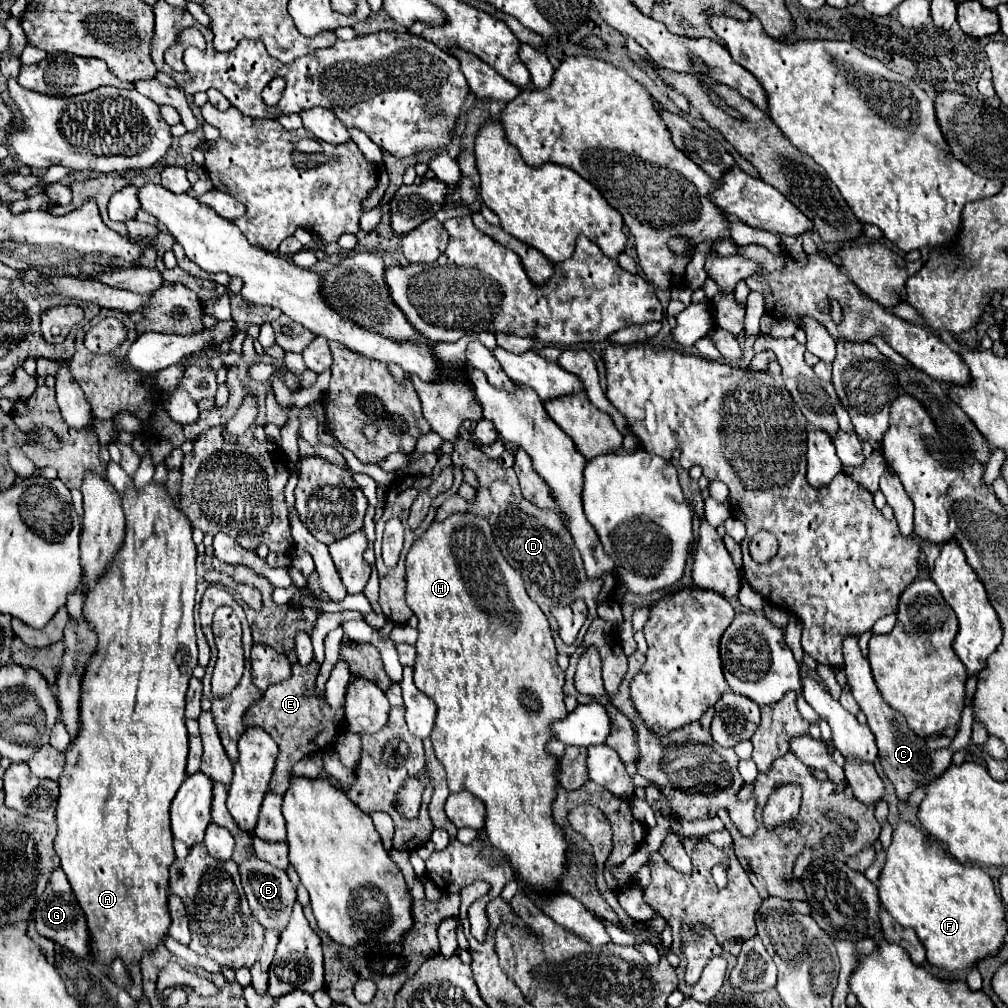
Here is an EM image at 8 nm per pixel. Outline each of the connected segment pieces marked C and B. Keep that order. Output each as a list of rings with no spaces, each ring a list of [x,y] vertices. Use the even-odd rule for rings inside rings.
[[[846,636],[844,644],[842,644],[842,652],[844,652],[844,670],[846,670],[846,676],[848,676],[848,684],[850,684],[850,692],[854,696],[854,700],[858,702],[860,710],[866,714],[868,718],[868,726],[870,730],[874,732],[876,736],[876,744],[878,744],[878,760],[880,760],[880,766],[886,774],[886,778],[894,784],[894,790],[898,794],[900,800],[904,800],[916,786],[924,784],[926,780],[934,778],[932,770],[930,770],[930,756],[942,756],[942,750],[934,750],[939,748],[948,748],[950,746],[950,738],[937,738],[927,741],[920,736],[916,736],[916,732],[912,732],[912,728],[908,728],[904,716],[900,716],[900,712],[896,712],[894,708],[890,708],[876,682],[874,682],[874,676],[872,676],[872,670],[870,670],[870,664],[868,660],[864,658],[860,646],[858,646],[858,636]]]
[[[214,782],[214,802],[212,802],[212,818],[218,826],[224,826],[230,830],[230,834],[236,838],[236,848],[234,848],[234,856],[232,860],[238,864],[238,872],[242,876],[242,886],[244,886],[244,892],[246,892],[246,898],[248,898],[248,904],[250,904],[250,910],[254,914],[254,918],[264,926],[264,928],[276,928],[278,932],[282,932],[288,924],[288,918],[290,918],[290,912],[292,912],[292,904],[294,904],[294,898],[296,898],[296,890],[294,890],[294,884],[290,882],[288,874],[264,860],[260,860],[256,854],[254,854],[254,848],[252,848],[252,834],[250,832],[244,832],[238,828],[238,824],[234,822],[234,818],[230,816],[228,808],[226,808],[226,786],[220,784],[220,782]]]

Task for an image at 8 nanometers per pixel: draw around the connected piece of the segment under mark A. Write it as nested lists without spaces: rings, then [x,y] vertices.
[[[88,472],[80,492],[84,496],[84,528],[80,538],[82,592],[84,596],[88,594],[88,598],[84,600],[82,610],[84,620],[70,618],[66,624],[62,638],[66,652],[56,676],[60,718],[70,734],[70,742],[76,736],[78,738],[66,750],[66,766],[58,780],[58,834],[54,850],[60,856],[60,868],[66,872],[72,892],[86,916],[92,958],[102,968],[108,968],[112,960],[120,958],[130,972],[130,966],[140,964],[146,952],[156,950],[168,934],[170,924],[168,876],[176,854],[168,810],[186,778],[188,730],[184,724],[184,696],[198,658],[194,632],[196,544],[192,542],[192,526],[188,518],[184,518],[182,510],[172,504],[166,488],[156,482],[150,482],[142,492],[136,492],[136,488],[130,486],[120,504],[120,496],[112,484],[104,476]]]

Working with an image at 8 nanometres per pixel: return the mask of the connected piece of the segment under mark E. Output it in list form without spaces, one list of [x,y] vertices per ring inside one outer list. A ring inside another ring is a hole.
[[[314,660],[308,666],[302,666],[300,662],[296,662],[292,666],[292,676],[284,682],[272,684],[264,692],[264,698],[256,702],[246,712],[246,718],[244,718],[246,726],[262,726],[268,734],[272,734],[272,738],[276,740],[280,748],[274,776],[270,782],[270,790],[278,796],[284,796],[284,792],[288,790],[288,784],[290,784],[288,778],[290,778],[292,766],[304,756],[312,752],[320,752],[324,746],[334,744],[336,734],[344,726],[344,706],[338,710],[332,710],[328,702],[324,702],[324,696],[320,696],[320,692],[316,690],[318,672],[320,672],[320,666]],[[316,740],[320,744],[316,744]]]

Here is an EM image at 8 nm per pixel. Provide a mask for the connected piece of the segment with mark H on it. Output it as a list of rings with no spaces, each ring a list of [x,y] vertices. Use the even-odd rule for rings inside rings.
[[[452,514],[448,516],[444,522],[432,522],[432,526],[414,542],[414,546],[410,548],[408,556],[406,556],[406,602],[412,608],[412,612],[418,618],[418,642],[416,642],[416,650],[418,650],[418,658],[414,664],[414,684],[420,692],[428,694],[434,704],[436,704],[436,722],[434,722],[434,730],[432,730],[432,744],[434,744],[434,752],[436,758],[442,762],[444,770],[446,770],[446,778],[448,778],[448,788],[450,792],[460,792],[460,790],[468,790],[472,792],[478,800],[484,802],[486,806],[486,822],[484,822],[484,830],[486,836],[490,840],[490,844],[494,848],[498,848],[508,864],[514,868],[516,872],[516,880],[520,884],[526,884],[526,888],[530,892],[548,896],[560,890],[560,882],[570,866],[568,854],[574,850],[574,842],[566,840],[562,828],[554,822],[552,816],[552,802],[556,798],[556,788],[558,788],[558,772],[560,772],[560,760],[552,754],[548,754],[546,746],[548,742],[554,738],[552,736],[552,724],[556,720],[564,720],[564,716],[568,716],[566,704],[564,704],[564,672],[560,670],[558,662],[556,662],[556,648],[554,648],[554,640],[550,634],[550,626],[546,616],[542,614],[542,610],[528,598],[524,582],[520,578],[520,574],[508,566],[508,562],[504,560],[502,552],[498,550],[494,536],[492,536],[492,528],[488,524],[486,518],[482,516],[474,516],[474,514]]]

